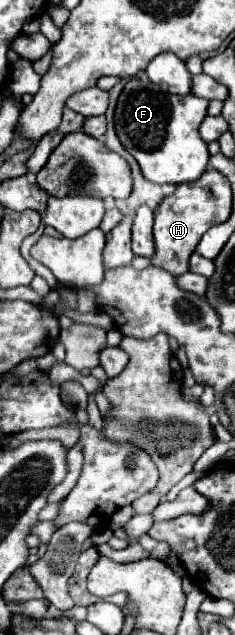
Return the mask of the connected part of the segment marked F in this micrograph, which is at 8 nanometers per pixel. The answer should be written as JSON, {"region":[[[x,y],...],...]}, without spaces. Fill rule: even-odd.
{"region":[[[145,76],[131,78],[119,96],[115,126],[123,146],[135,156],[143,176],[155,184],[183,184],[197,180],[209,162],[207,144],[199,136],[199,124],[205,120],[209,100],[199,96],[165,94]]]}

